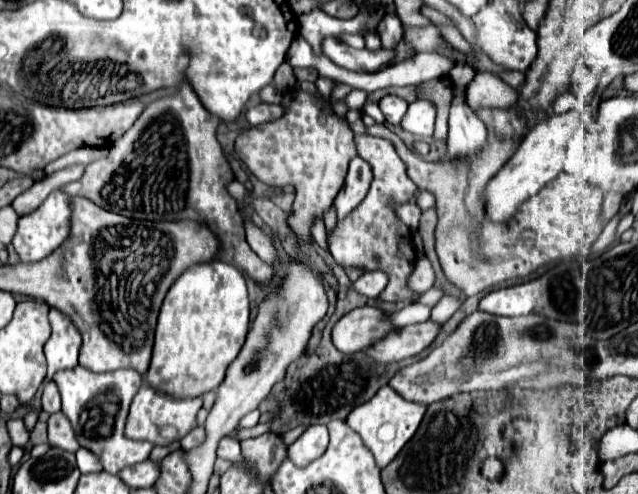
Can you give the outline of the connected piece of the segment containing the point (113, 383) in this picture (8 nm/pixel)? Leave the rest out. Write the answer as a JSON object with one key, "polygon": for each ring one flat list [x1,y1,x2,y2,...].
{"polygon":[[75,365,73,369,57,371,57,375,53,375,53,381,59,387,63,411,73,425,79,445,93,451,101,459,105,471,117,475,123,467,141,463,149,457,153,445,149,445,147,441,129,441,123,435,129,403,143,383,137,371,117,369,107,373,93,373,81,365]]}

